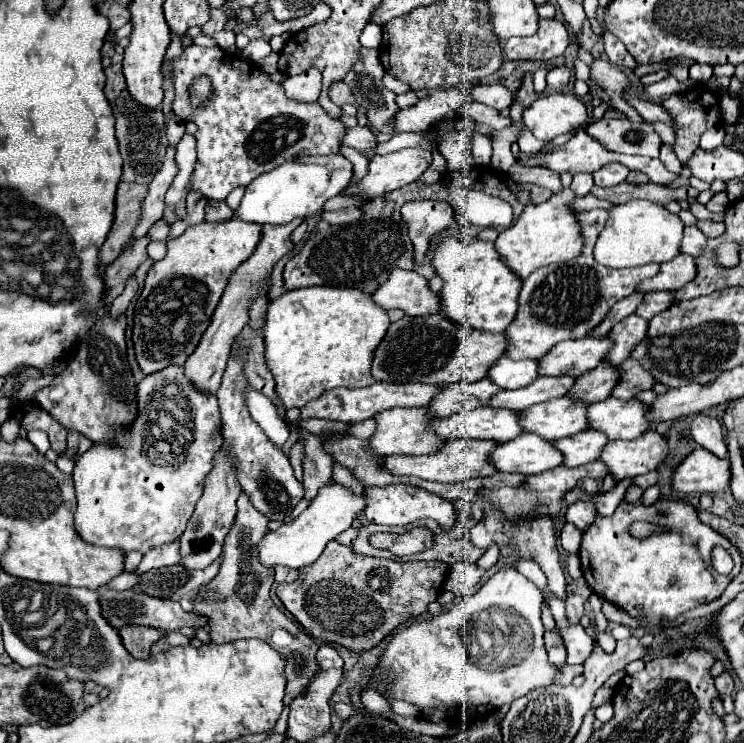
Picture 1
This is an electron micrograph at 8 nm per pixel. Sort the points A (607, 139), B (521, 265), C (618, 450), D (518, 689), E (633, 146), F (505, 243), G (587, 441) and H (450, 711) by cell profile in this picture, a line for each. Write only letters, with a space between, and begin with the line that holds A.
A E
B F
C
D H
G

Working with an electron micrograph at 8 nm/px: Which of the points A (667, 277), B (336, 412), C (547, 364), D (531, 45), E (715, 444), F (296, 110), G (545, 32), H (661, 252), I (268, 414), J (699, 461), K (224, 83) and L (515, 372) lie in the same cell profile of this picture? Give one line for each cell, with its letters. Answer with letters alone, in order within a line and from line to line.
A
B
C
D G
E
F K
H
I
J
L

